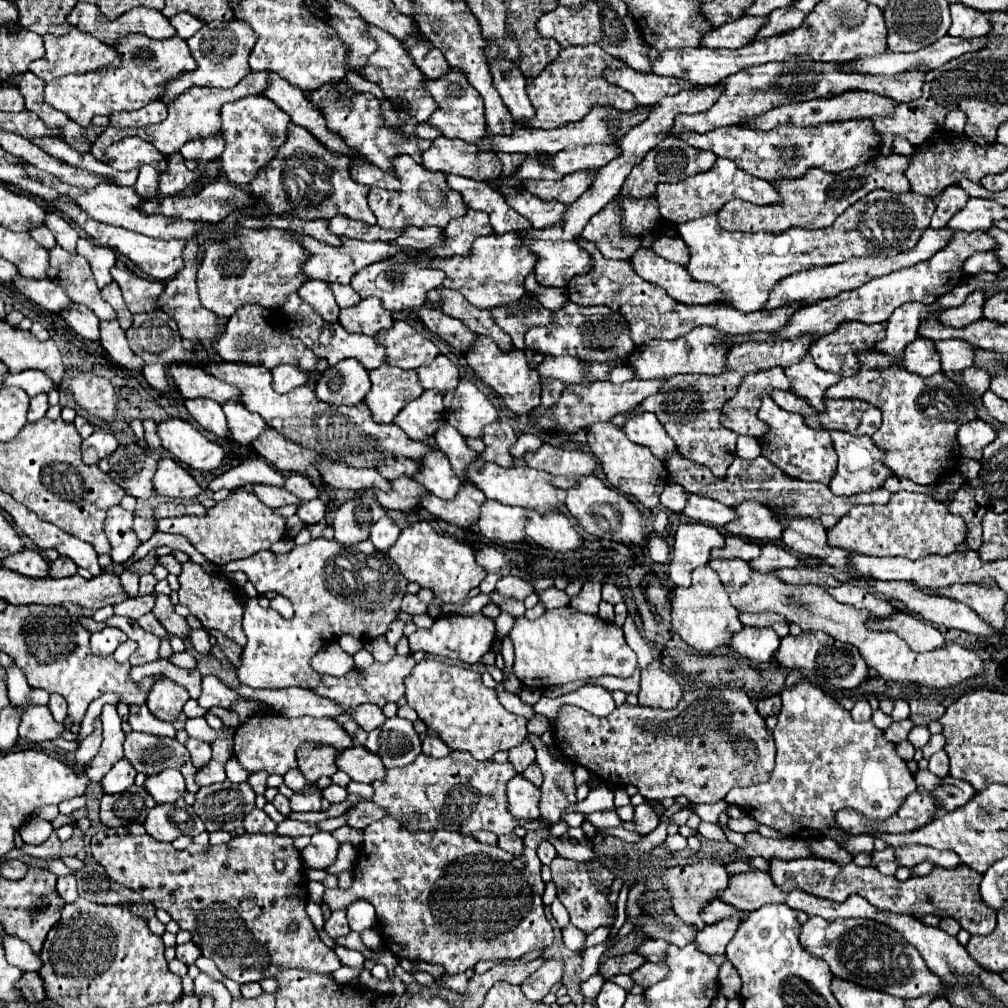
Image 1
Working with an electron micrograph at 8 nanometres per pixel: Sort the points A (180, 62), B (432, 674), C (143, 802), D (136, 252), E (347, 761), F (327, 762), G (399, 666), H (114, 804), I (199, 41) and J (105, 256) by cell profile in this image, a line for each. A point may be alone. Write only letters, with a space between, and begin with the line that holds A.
A
B
C H
D
E
F
G
I
J

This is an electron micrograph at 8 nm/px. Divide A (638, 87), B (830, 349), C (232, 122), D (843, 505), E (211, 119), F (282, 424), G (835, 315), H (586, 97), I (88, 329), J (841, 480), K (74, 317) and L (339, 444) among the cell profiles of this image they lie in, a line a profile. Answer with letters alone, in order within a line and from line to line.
A
B
C
D
E
F L
G
H
I K
J

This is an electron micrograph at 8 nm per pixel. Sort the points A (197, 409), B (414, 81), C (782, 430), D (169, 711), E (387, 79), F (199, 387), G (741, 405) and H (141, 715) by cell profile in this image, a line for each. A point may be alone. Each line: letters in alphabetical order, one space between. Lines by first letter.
A
B E
C
D
F
G
H

